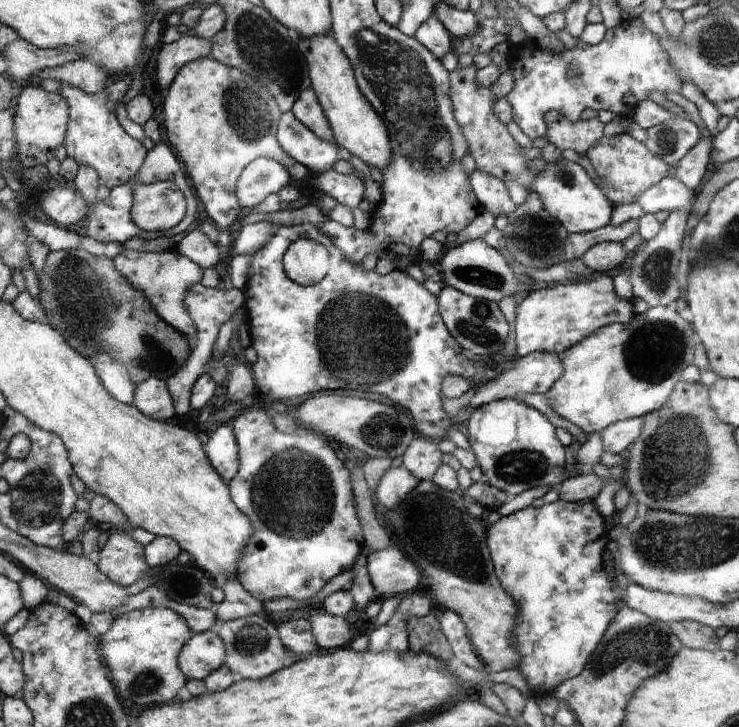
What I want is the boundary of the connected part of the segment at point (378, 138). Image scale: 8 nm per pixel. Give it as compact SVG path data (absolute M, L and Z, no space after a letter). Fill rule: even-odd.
M333 35L300 38L298 44L307 59L311 88L333 130L334 142L362 158L367 165L372 164L368 166L376 166L383 172L392 158L389 134L384 122L359 89L348 55Z

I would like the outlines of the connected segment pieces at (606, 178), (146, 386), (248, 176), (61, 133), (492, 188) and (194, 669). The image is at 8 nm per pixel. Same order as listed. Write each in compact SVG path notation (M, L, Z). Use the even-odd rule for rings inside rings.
M628 133L602 137L589 150L587 157L594 167L597 186L601 186L612 206L636 203L637 198L651 186L668 176L669 164L658 155L653 155L645 142L634 140Z
M148 377L136 385L131 402L143 415L157 421L170 420L174 416L175 404L165 380Z
M257 158L245 166L237 181L237 199L242 208L254 208L270 194L293 182L289 169L274 159Z
M26 83L18 96L13 119L17 142L15 156L18 156L22 166L45 165L55 157L56 150L64 145L65 137L68 136L69 102L59 92L51 93Z
M474 169L470 174L474 194L482 203L484 210L495 217L510 216L516 205L512 201L506 183L495 176L490 176L481 170Z
M208 629L198 633L184 646L179 666L186 678L204 680L225 664L227 654L218 633Z

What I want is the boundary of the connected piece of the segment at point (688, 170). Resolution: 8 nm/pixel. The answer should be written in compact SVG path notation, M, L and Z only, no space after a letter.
M701 138L674 167L676 175L686 186L693 189L700 184L708 163L711 162L711 138Z

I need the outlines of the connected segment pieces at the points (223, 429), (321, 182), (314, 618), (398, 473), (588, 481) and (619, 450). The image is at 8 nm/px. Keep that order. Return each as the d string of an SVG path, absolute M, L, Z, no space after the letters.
M222 425L216 428L205 449L209 461L228 484L239 469L237 439L232 427Z
M334 169L327 170L317 176L316 186L323 194L332 196L351 210L358 207L360 200L364 198L364 184L360 177L354 176L354 172L344 175Z
M321 607L312 609L308 622L312 626L317 646L320 647L321 652L341 649L352 636L352 630L346 624L344 617L328 614Z
M392 466L378 481L377 500L386 508L392 508L419 480L404 466Z
M593 472L568 477L558 485L559 498L569 503L594 501L602 485L603 480Z
M643 417L624 419L601 430L602 446L610 454L626 455L632 442L638 438Z

